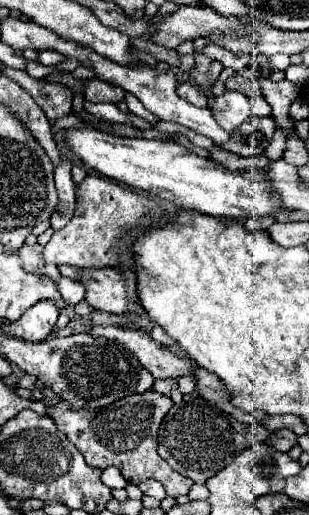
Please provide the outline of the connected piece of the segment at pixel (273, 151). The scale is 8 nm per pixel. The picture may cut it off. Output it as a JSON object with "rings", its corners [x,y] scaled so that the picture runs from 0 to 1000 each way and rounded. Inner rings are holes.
{"rings":[[[893,239],[893,254],[874,282],[848,295],[871,309],[906,309],[926,289],[929,266],[913,249]]]}

